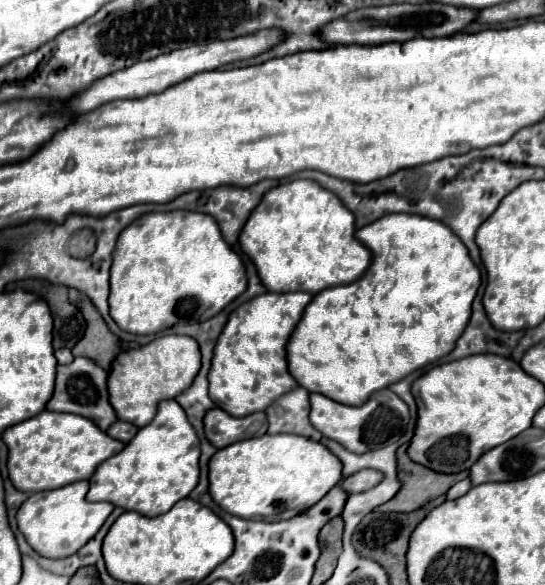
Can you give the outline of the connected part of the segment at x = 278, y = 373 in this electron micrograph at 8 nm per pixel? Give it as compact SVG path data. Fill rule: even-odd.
M265 292L243 302L229 314L217 338L209 370L209 396L213 396L215 406L233 416L247 416L265 410L275 398L297 386L287 370L285 344L309 302L311 294L307 292Z

